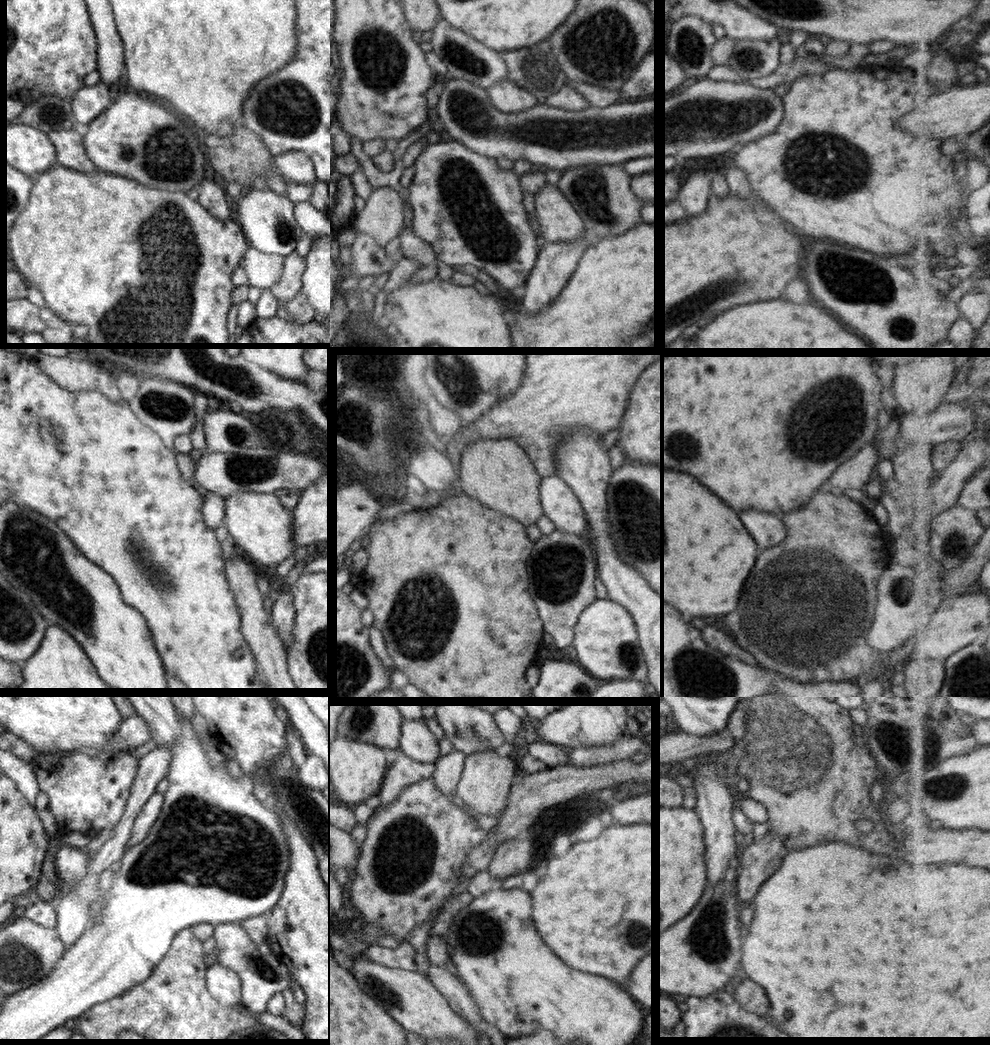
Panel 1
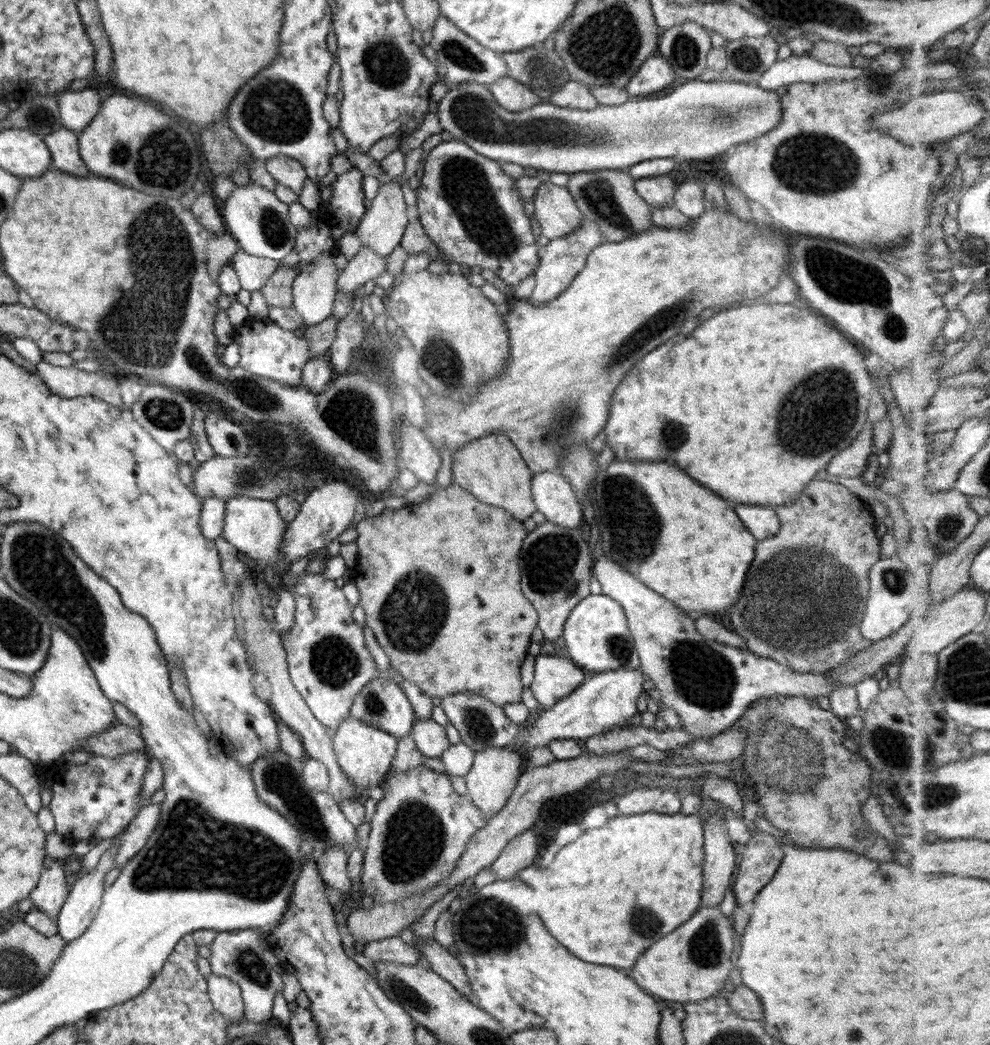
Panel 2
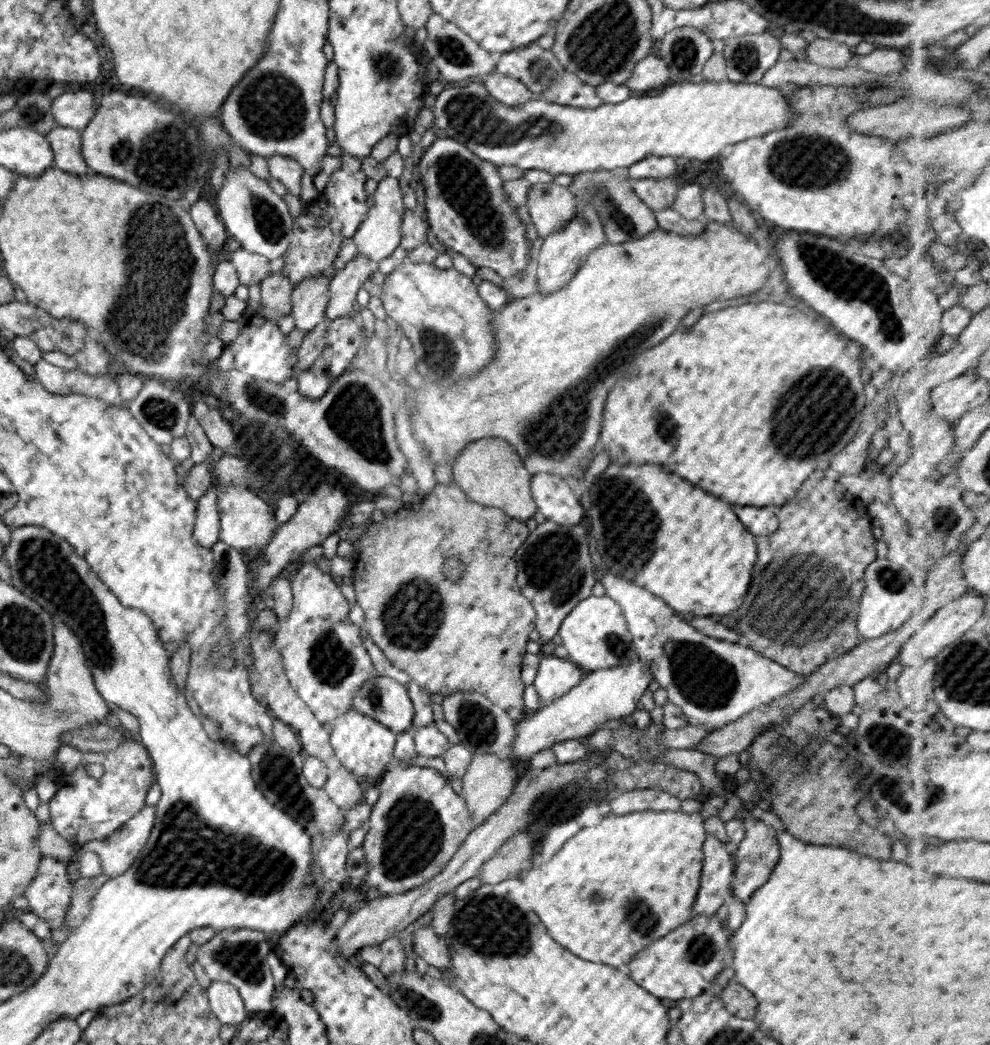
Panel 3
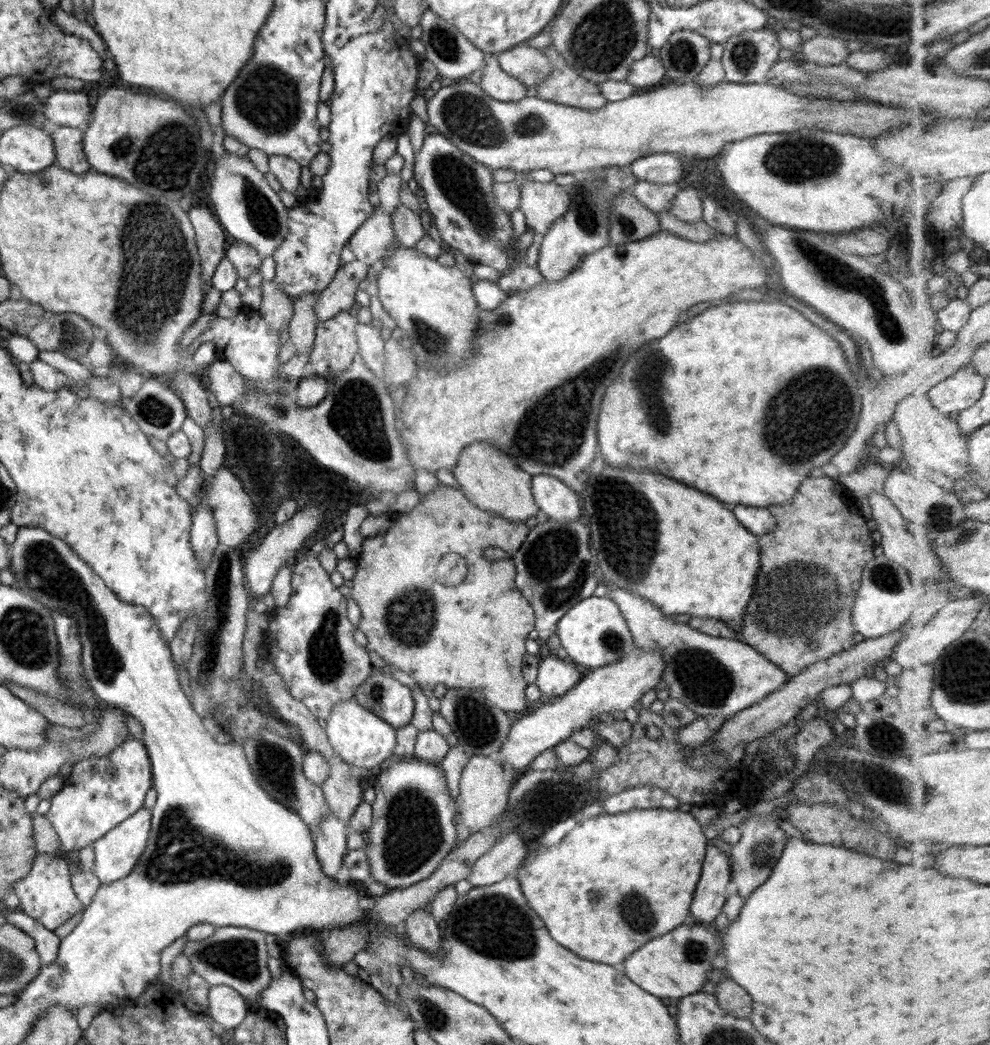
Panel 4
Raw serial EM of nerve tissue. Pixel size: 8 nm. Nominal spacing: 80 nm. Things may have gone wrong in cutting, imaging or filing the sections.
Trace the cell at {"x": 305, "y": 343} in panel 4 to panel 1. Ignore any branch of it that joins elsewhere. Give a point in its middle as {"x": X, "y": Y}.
{"x": 326, "y": 281}

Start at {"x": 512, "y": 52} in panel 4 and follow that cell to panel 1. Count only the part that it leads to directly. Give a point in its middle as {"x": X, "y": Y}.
{"x": 539, "y": 73}

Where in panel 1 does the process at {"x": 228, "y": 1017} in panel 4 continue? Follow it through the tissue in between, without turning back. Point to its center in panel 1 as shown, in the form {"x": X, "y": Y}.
{"x": 224, "y": 985}

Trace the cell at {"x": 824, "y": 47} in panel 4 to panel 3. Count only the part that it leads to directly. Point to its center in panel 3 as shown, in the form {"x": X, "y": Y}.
{"x": 823, "y": 52}

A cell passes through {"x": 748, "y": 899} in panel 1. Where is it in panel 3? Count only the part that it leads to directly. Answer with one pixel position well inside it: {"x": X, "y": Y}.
{"x": 757, "y": 856}

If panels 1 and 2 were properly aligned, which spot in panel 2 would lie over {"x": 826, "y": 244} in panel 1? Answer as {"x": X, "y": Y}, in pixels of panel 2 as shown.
{"x": 822, "y": 245}

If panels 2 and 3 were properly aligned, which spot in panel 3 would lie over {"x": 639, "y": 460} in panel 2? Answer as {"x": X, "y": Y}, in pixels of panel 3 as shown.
{"x": 639, "y": 460}

